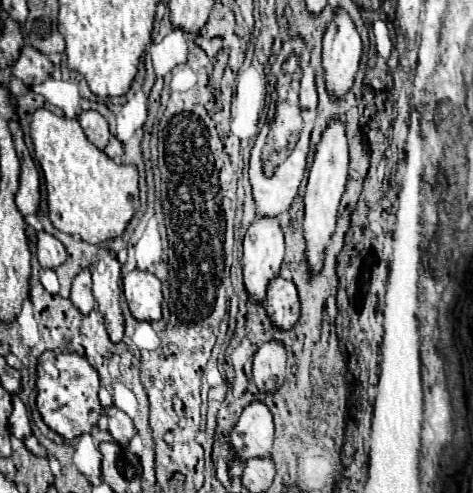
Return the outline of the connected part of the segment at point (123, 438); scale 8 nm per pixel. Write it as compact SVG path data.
M108 407L106 415L108 415L108 423L110 423L110 435L120 445L128 445L128 441L136 435L136 427L134 427L132 419L124 411L120 411L116 407Z

